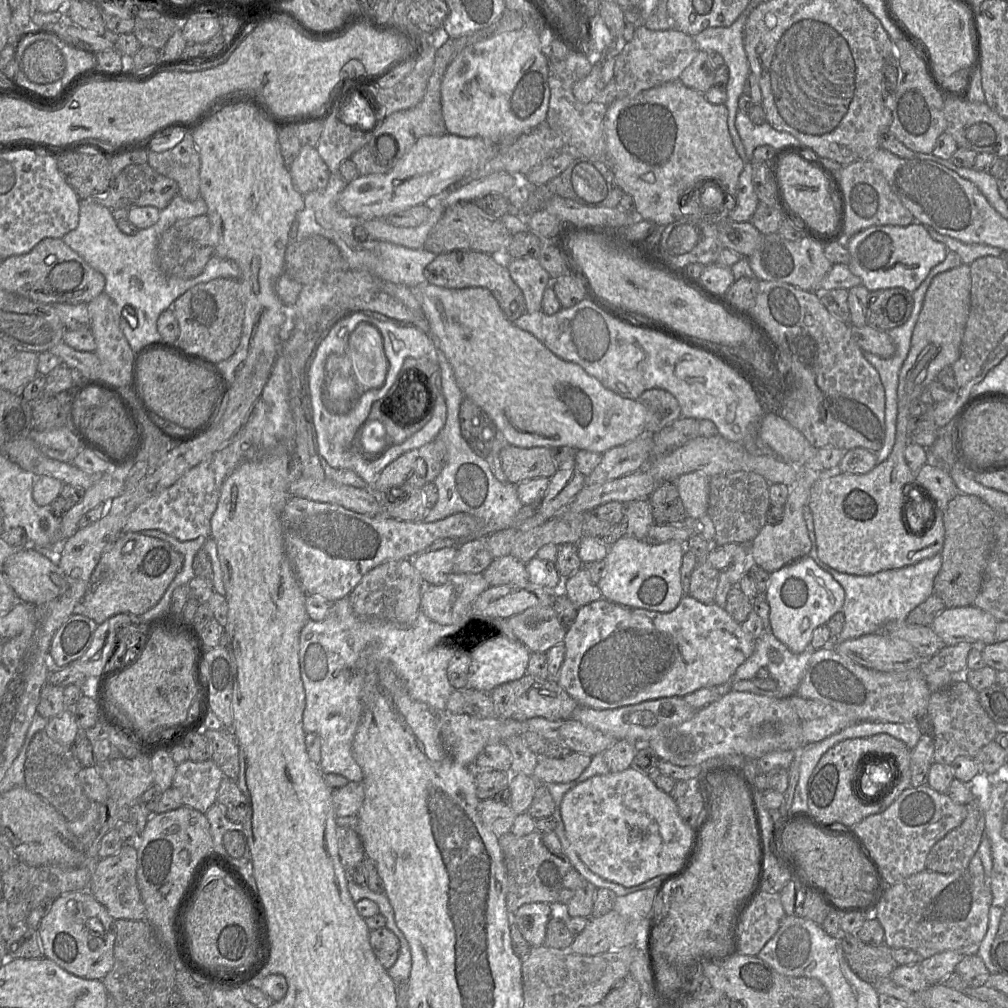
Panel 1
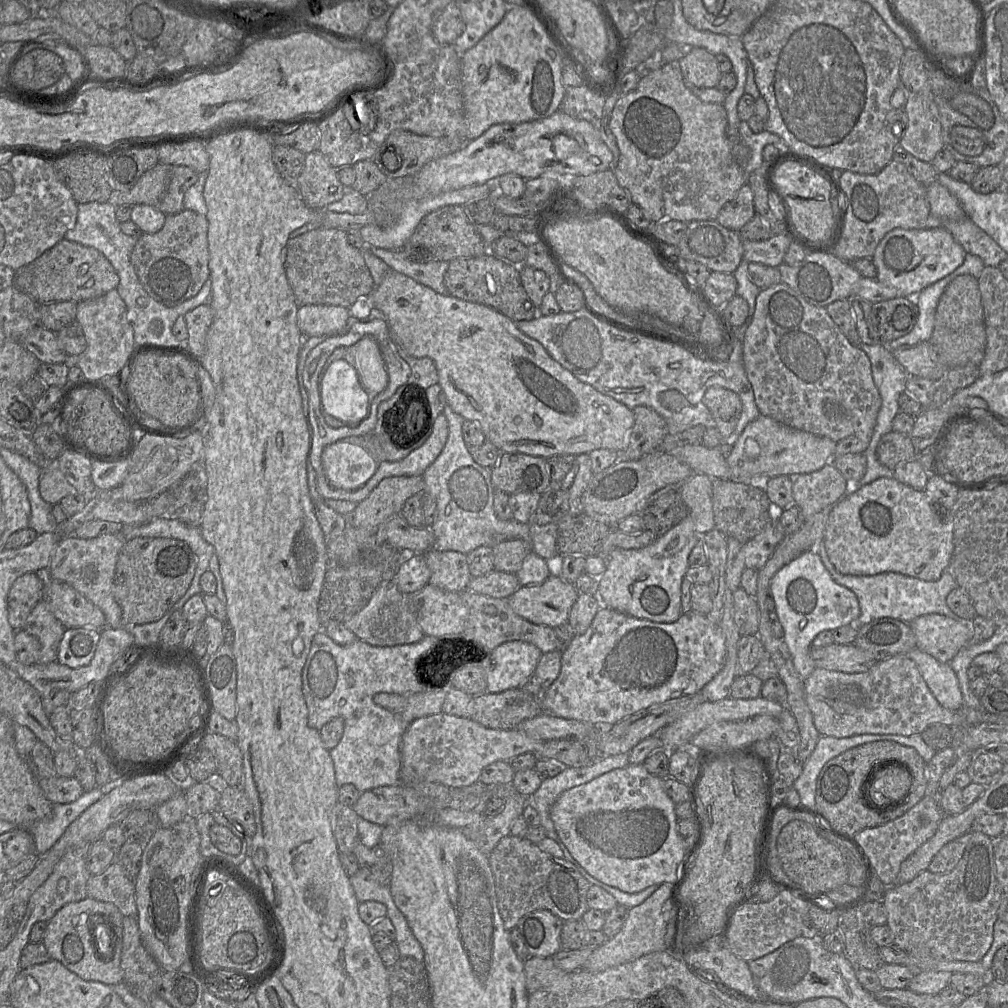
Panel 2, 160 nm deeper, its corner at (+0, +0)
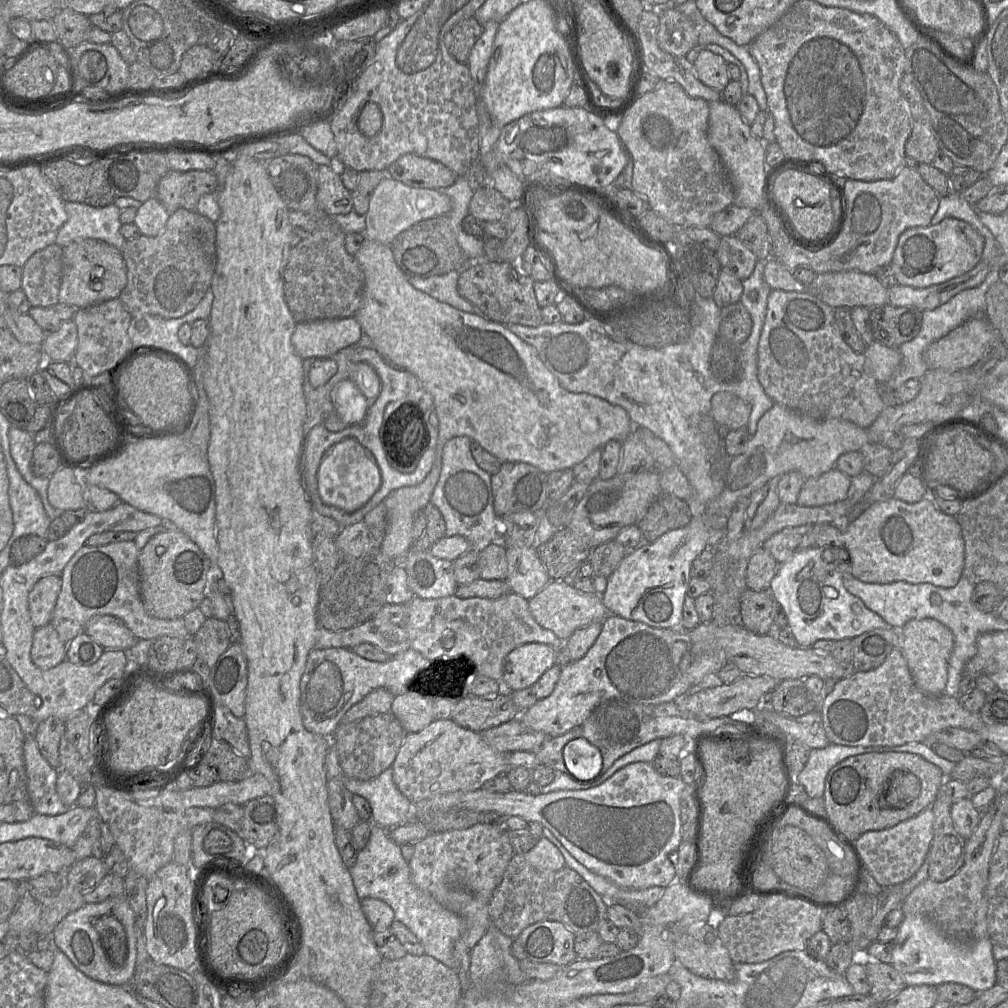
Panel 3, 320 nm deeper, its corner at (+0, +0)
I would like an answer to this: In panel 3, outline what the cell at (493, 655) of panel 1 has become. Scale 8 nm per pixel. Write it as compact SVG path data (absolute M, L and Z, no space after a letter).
M528 643L512 650L503 662L503 691L514 692L532 687L556 664L556 648Z

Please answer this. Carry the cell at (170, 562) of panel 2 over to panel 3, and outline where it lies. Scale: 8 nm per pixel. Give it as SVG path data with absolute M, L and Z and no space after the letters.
M163 521L163 526L167 530L151 537L139 551L140 594L147 614L172 620L198 608L205 598L204 588L211 561L173 522Z

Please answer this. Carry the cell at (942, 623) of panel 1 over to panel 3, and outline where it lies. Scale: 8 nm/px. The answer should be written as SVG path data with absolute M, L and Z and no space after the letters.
M932 618L912 619L899 630L902 635L901 652L917 688L931 697L945 694L948 662L954 647L951 630Z

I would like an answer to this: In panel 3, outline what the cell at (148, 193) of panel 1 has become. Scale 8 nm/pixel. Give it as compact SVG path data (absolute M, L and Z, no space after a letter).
M169 170L159 181L155 197L171 214L180 208L196 210L199 199L218 189L213 171Z

